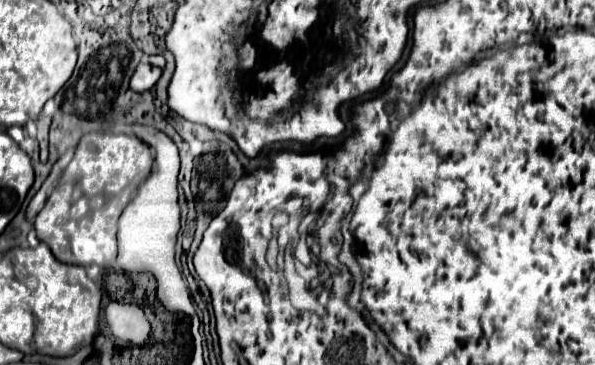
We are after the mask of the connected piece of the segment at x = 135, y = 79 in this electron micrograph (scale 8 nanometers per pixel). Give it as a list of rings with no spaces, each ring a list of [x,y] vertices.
[[[142,61],[136,67],[136,71],[134,71],[132,79],[130,79],[130,87],[134,91],[140,91],[140,93],[142,91],[148,91],[148,89],[154,87],[154,83],[160,79],[160,75],[162,75],[162,69],[160,67],[154,67],[154,65]]]

